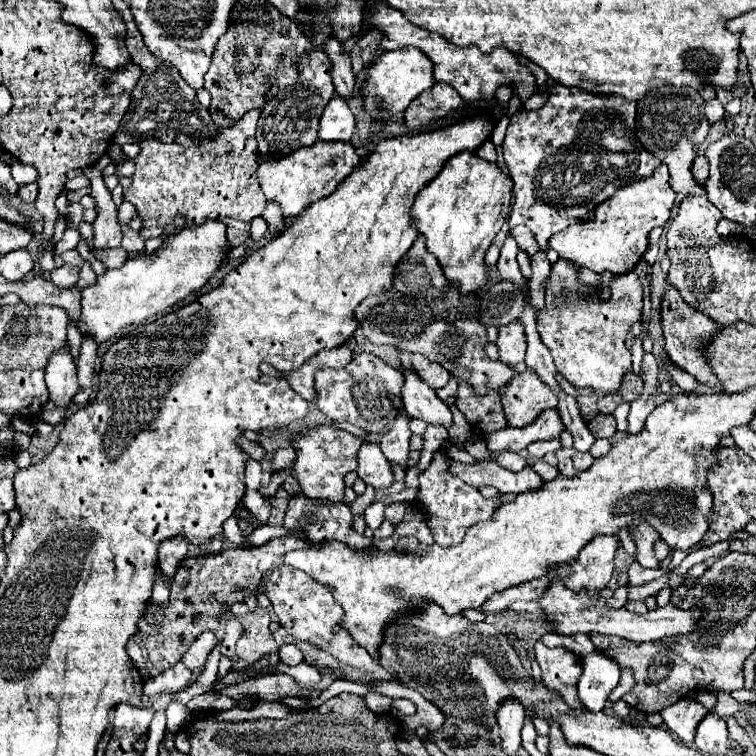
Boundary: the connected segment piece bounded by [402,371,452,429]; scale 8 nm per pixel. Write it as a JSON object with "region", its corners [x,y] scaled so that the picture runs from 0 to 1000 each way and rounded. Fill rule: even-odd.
{"region":[[[548,491],[534,493],[534,512],[532,512],[532,533],[534,544],[545,554],[558,554],[569,562],[598,562],[598,546],[595,538],[577,525],[577,517],[571,512],[563,512],[558,501]]]}

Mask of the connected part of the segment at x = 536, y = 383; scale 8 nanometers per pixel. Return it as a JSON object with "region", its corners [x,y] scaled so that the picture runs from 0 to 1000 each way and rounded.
{"region":[[[696,485],[675,501],[664,536],[675,565],[696,565],[706,560],[717,544],[738,541],[738,522]]]}

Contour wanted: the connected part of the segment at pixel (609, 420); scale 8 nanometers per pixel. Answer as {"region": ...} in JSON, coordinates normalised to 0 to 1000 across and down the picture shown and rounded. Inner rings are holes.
{"region":[[[791,546],[783,557],[780,557],[780,570],[788,578],[799,578],[799,581],[810,581],[815,575],[815,554],[812,549],[796,549]]]}

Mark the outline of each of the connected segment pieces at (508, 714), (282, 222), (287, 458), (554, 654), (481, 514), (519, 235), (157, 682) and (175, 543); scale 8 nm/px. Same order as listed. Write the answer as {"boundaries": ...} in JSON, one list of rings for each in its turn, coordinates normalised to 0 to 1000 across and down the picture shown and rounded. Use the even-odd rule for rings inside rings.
{"boundaries":[[[[685,927],[664,930],[659,938],[659,959],[661,959],[661,978],[664,991],[669,999],[680,999],[688,991],[688,964],[693,959],[693,935]]],[[[352,266],[352,276],[347,279],[344,287],[352,292],[354,306],[360,311],[370,308],[378,300],[378,287],[376,287],[376,282],[373,282],[373,276],[370,276],[370,271],[365,266]]],[[[370,591],[360,602],[360,626],[373,626],[376,620],[386,618],[392,607],[392,597],[386,591]]],[[[709,848],[706,861],[709,861],[709,874],[714,877],[717,901],[722,903],[722,909],[728,909],[730,914],[738,914],[743,925],[754,930],[754,935],[770,935],[765,930],[765,917],[762,917],[762,903],[765,903],[765,896],[770,893],[767,872],[746,856],[728,858],[714,848]]],[[[585,597],[574,599],[574,607],[569,618],[553,631],[556,647],[553,647],[553,668],[561,676],[561,684],[566,689],[566,697],[574,708],[574,716],[585,724],[606,721],[611,718],[616,702],[630,694],[632,689],[648,687],[656,671],[656,660],[640,660],[630,644],[622,644],[611,634],[595,628],[593,623],[593,604]]],[[[675,303],[675,311],[680,311],[688,332],[693,332],[698,340],[704,340],[712,332],[712,324],[706,321],[706,313],[696,303]]],[[[235,874],[230,882],[220,885],[217,890],[212,890],[209,896],[201,896],[190,903],[190,917],[196,922],[206,919],[206,917],[233,917],[233,914],[241,914],[243,909],[251,906],[251,885]]],[[[241,708],[217,716],[209,725],[208,753],[210,751],[220,766],[225,766],[230,761],[233,747],[246,737],[246,731],[249,731],[249,716]]]]}

